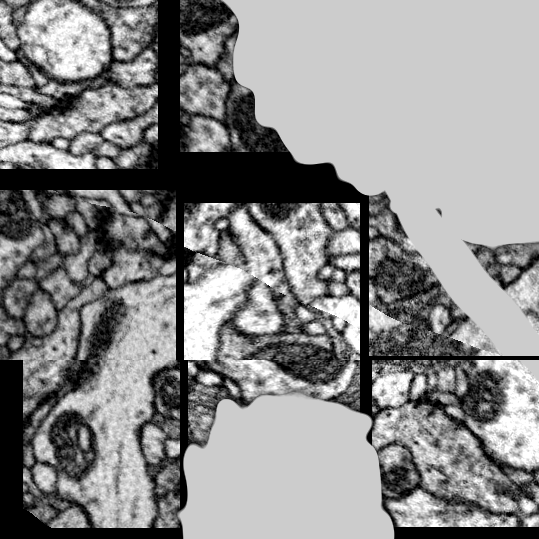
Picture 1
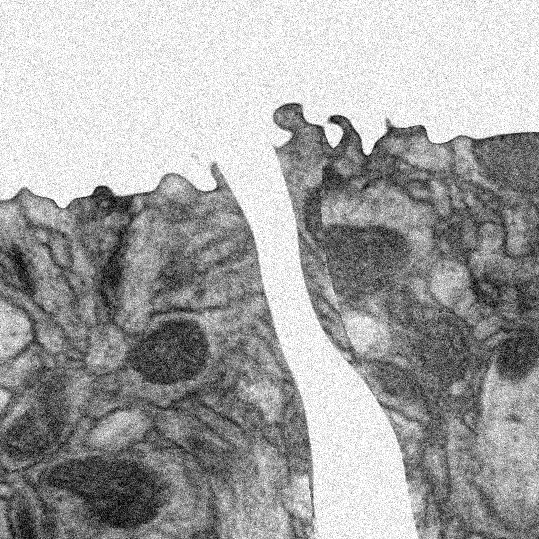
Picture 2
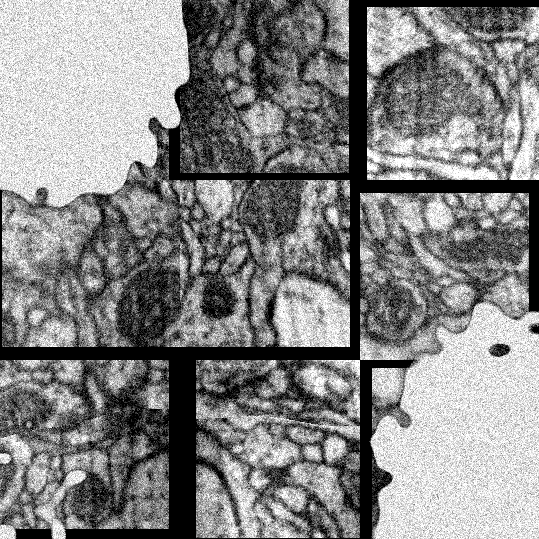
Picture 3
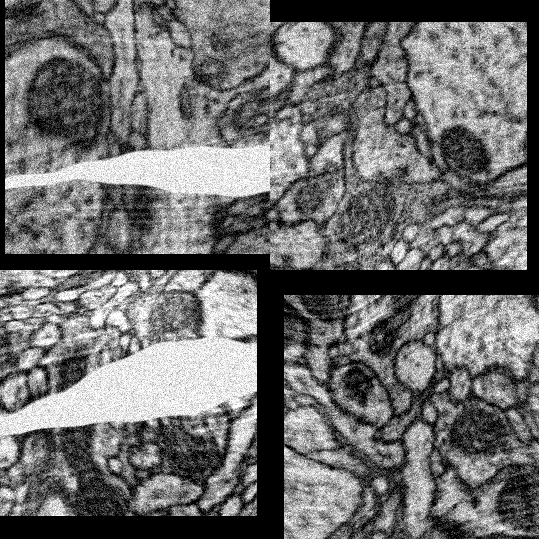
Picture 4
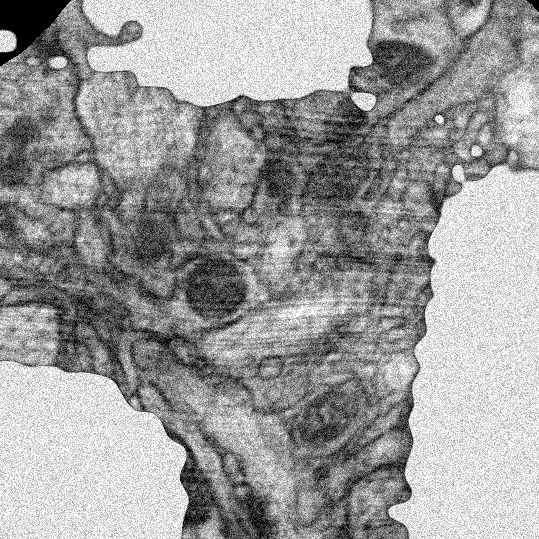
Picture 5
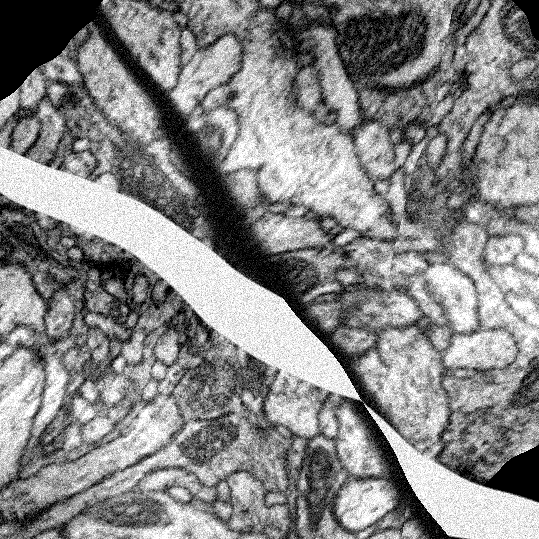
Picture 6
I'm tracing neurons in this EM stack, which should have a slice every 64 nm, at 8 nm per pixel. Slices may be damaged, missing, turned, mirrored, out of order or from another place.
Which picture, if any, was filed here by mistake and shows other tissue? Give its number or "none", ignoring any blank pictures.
none

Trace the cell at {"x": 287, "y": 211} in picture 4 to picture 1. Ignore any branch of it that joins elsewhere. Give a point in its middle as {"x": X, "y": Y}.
{"x": 392, "y": 272}

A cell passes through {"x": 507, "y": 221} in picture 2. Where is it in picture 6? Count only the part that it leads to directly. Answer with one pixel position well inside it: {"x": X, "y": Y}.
{"x": 60, "y": 316}

